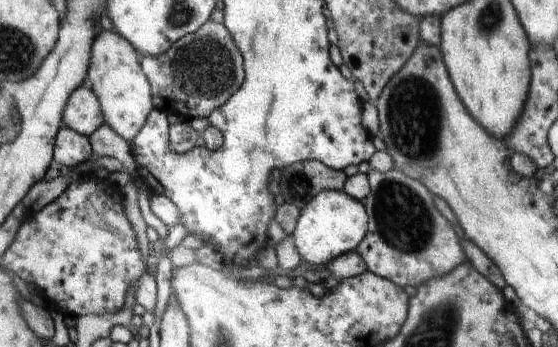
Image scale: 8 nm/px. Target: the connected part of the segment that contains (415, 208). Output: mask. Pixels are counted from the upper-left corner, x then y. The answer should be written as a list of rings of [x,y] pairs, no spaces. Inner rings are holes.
[[[396,168],[382,173],[371,169],[367,177],[371,190],[365,200],[361,200],[361,202],[366,209],[368,232],[356,248],[356,252],[362,262],[366,263],[368,271],[379,277],[387,278],[404,289],[405,286],[420,286],[422,282],[426,282],[430,278],[440,278],[467,260],[467,256],[460,246],[460,237],[452,228],[453,224],[440,214],[434,205],[433,194],[422,182],[402,174],[402,171],[398,171]]]

